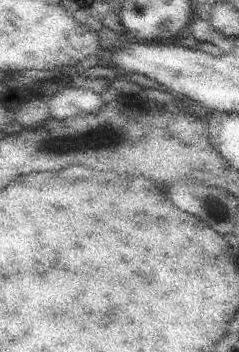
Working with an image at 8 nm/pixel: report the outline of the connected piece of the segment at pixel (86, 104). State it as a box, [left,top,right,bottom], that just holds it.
[47,86,104,121]

